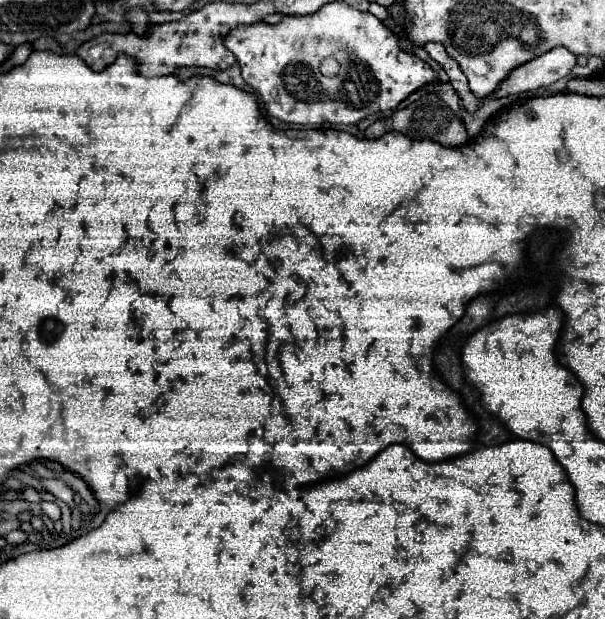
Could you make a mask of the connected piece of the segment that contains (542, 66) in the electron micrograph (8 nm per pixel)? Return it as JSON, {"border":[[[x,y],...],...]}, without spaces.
{"border":[[[553,48],[529,60],[527,64],[521,64],[519,68],[515,68],[515,72],[511,72],[511,76],[507,76],[503,84],[499,84],[499,88],[495,90],[495,96],[487,96],[487,98],[519,96],[523,92],[531,92],[541,86],[549,86],[565,78],[573,70],[575,64],[577,64],[577,58],[569,50]]]}

